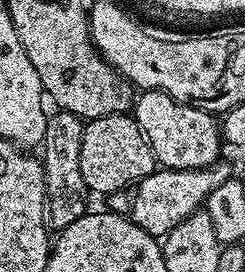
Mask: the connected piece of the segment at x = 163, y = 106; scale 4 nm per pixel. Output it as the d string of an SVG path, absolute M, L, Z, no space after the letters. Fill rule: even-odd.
M147 89L136 98L131 116L136 119L162 169L207 169L222 160L223 134L214 114L185 105L158 89Z

